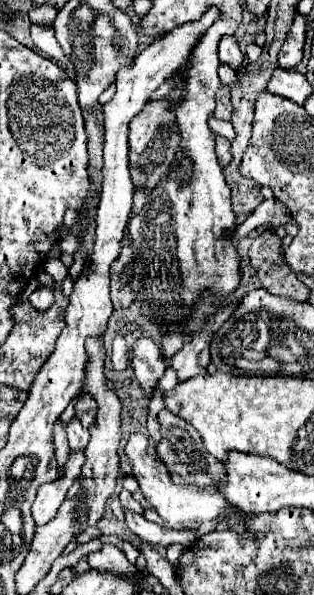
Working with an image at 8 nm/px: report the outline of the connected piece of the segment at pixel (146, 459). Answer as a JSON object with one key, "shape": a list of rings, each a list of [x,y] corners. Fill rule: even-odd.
{"shape":[[[132,433],[124,451],[132,461],[132,475],[136,477],[142,495],[150,501],[150,505],[158,511],[158,515],[168,521],[168,525],[190,523],[190,521],[192,523],[206,523],[206,521],[222,523],[222,521],[226,521],[228,527],[234,533],[238,533],[240,537],[250,533],[246,529],[246,517],[242,515],[242,511],[238,511],[234,505],[230,505],[218,489],[214,489],[214,487],[196,487],[196,485],[176,485],[172,481],[172,477],[168,475],[166,465],[150,453],[150,443],[148,443],[146,435]]]}

